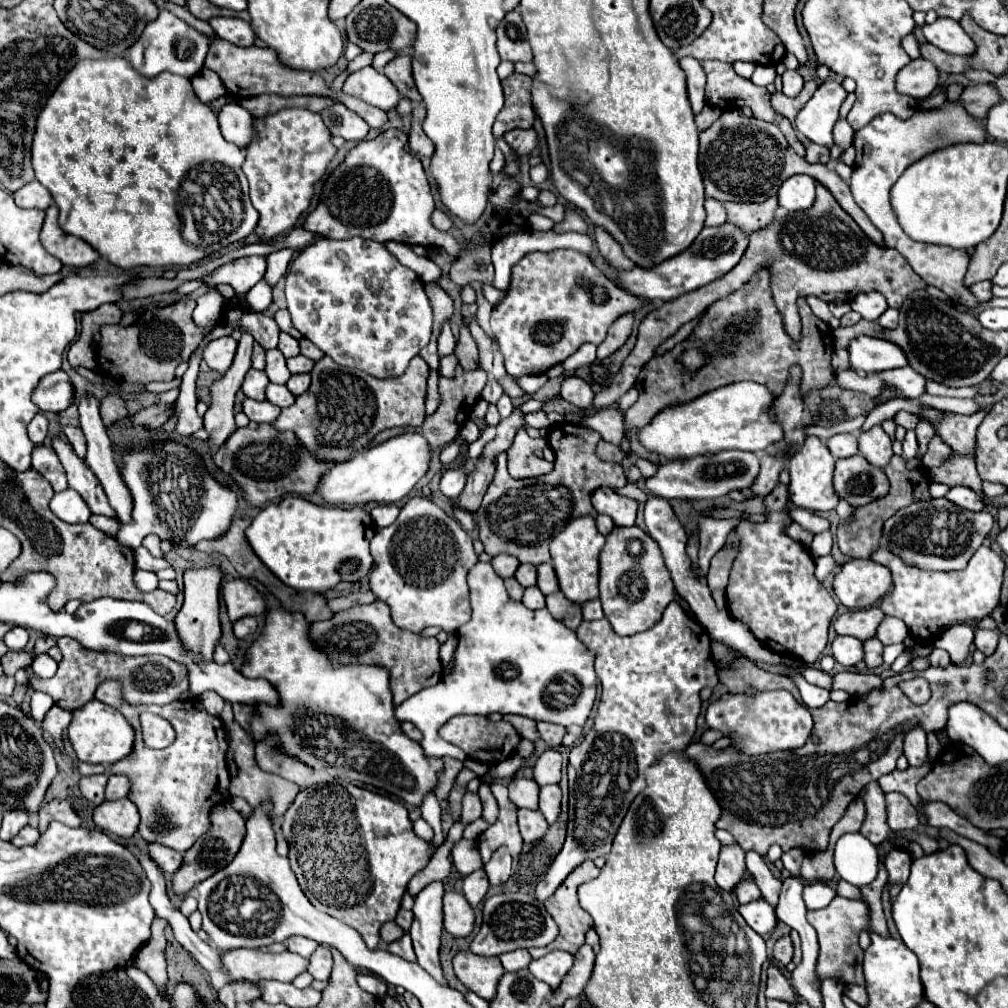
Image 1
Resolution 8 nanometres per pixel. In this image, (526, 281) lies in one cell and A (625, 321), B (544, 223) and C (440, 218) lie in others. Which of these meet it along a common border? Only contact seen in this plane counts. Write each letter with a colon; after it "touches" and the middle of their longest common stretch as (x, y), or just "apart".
A: touches (611, 324)
B: apart
C: apart

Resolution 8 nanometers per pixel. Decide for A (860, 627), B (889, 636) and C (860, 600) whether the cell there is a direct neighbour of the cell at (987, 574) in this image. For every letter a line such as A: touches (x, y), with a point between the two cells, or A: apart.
A: touches (882, 610)
B: touches (901, 620)
C: touches (889, 572)

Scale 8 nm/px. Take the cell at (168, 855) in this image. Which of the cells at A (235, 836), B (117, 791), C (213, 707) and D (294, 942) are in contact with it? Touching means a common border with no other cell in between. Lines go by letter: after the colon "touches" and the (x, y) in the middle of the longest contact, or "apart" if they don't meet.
A: touches (182, 863)
B: apart
C: apart
D: apart

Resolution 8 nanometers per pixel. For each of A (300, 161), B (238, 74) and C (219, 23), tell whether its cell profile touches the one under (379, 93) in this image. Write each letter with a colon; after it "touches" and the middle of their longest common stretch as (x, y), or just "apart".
A: apart
B: touches (363, 100)
C: apart

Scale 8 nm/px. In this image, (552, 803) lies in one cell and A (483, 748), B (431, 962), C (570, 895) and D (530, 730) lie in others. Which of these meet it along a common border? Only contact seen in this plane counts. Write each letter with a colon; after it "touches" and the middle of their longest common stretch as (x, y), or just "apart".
A: apart
B: apart
C: apart
D: apart

